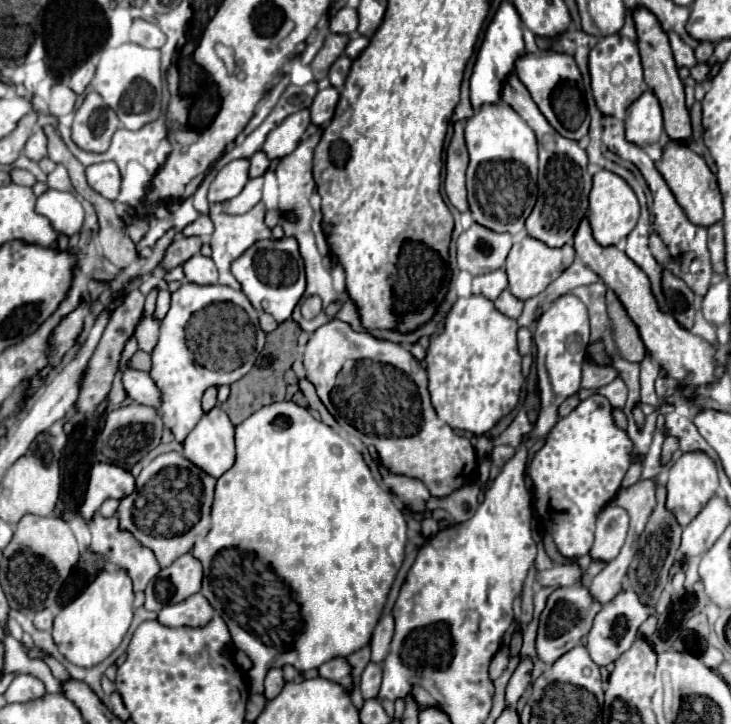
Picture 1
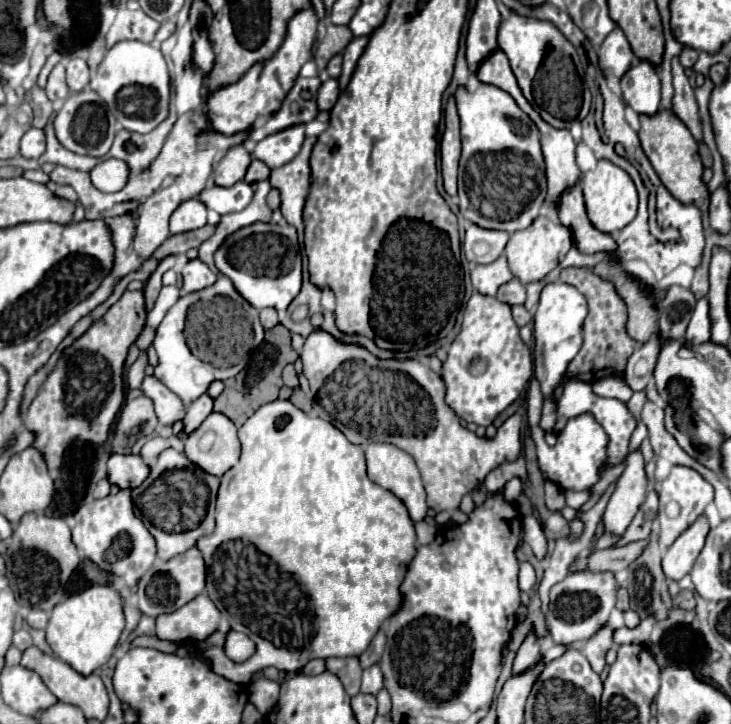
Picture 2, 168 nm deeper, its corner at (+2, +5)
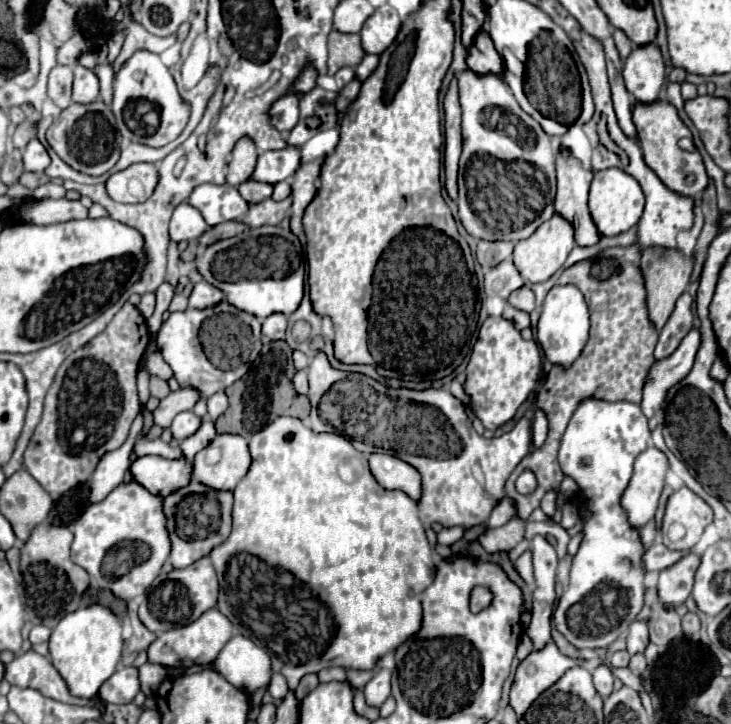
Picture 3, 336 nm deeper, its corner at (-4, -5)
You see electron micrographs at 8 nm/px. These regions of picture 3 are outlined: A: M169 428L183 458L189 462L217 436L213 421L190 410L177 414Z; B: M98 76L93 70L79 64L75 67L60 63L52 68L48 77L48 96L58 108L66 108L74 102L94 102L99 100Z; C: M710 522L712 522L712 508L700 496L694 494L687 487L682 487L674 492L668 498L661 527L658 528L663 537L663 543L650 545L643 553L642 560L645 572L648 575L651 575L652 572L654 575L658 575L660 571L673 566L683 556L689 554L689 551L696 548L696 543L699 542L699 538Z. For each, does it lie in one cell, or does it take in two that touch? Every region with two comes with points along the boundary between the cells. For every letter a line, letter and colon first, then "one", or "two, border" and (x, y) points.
A: two, border (204, 418), (197, 430), (178, 444)
B: two, border (73, 67), (72, 83), (72, 99)
C: two, border (662, 543), (672, 550), (688, 551)

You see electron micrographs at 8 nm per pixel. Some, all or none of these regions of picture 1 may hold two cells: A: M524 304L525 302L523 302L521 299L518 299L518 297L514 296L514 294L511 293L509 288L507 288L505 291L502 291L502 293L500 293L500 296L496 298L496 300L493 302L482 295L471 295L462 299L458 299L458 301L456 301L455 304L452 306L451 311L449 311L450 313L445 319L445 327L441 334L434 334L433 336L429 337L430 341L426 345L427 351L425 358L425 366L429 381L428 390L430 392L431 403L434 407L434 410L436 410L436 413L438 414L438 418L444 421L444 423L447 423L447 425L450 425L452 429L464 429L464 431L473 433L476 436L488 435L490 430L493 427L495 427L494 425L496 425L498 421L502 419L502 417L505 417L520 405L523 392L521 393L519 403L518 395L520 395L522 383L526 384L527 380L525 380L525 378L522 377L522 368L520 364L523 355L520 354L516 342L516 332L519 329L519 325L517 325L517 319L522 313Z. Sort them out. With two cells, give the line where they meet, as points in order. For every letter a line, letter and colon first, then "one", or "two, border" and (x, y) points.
A: two, border (493, 302), (501, 312), (516, 320)

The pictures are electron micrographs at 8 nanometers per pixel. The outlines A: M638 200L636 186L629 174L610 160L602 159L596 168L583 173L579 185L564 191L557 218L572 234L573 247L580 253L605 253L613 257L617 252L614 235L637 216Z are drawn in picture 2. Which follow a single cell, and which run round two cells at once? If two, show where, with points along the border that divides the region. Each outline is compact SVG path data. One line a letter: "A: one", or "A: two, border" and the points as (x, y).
A: two, border (579, 184), (589, 221), (602, 232), (613, 235)

